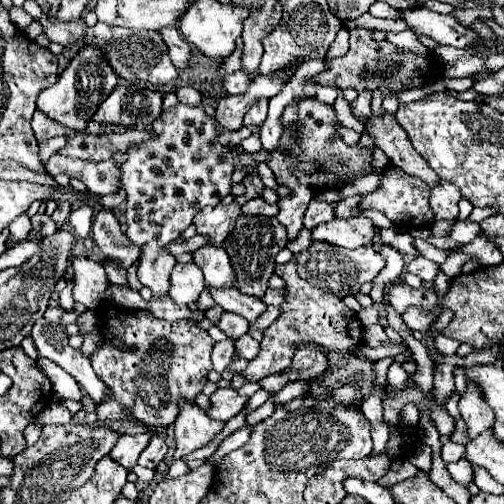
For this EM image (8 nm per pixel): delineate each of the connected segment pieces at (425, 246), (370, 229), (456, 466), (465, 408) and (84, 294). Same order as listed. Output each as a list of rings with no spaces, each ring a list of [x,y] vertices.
[[[414,239],[414,245],[416,245],[416,249],[426,257],[426,259],[430,259],[430,261],[436,261],[438,265],[442,265],[454,251],[450,249],[450,251],[446,251],[446,249],[438,249],[438,247],[434,247],[432,243],[428,243],[428,241],[422,241],[422,239]]]
[[[364,215],[350,219],[332,219],[312,229],[314,241],[326,241],[344,249],[358,249],[362,245],[370,245],[374,235],[376,235],[376,227]]]
[[[460,459],[456,463],[448,463],[446,469],[450,471],[452,479],[458,481],[460,485],[466,485],[468,481],[472,481],[472,465],[466,459]]]
[[[468,383],[466,391],[460,397],[460,415],[466,421],[468,433],[472,437],[480,435],[482,431],[490,429],[494,425],[494,411],[492,407],[488,407],[486,399],[482,397],[482,389],[478,387],[478,383]]]
[[[74,255],[70,259],[74,271],[74,301],[86,307],[96,307],[96,301],[104,299],[108,277],[104,267],[90,257]]]

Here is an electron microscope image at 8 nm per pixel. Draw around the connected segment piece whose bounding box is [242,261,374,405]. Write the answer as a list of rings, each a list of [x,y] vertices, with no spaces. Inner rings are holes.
[[[292,261],[278,265],[276,273],[286,281],[286,301],[280,305],[280,317],[264,331],[264,339],[260,343],[260,353],[256,359],[250,361],[250,365],[242,371],[246,381],[258,381],[266,375],[284,371],[294,355],[294,343],[308,341],[320,345],[328,359],[330,369],[324,373],[324,381],[318,383],[312,391],[314,397],[332,397],[346,405],[360,405],[362,399],[372,389],[372,363],[360,357],[352,357],[352,349],[362,345],[362,327],[360,321],[354,319],[356,313],[350,311],[340,297],[324,293],[322,289],[312,287],[308,281],[300,279],[296,273],[296,265]]]

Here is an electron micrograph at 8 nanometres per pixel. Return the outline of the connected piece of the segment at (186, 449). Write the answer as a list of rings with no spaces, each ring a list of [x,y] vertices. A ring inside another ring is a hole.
[[[182,403],[182,415],[178,415],[178,419],[174,421],[174,459],[182,459],[184,455],[208,445],[216,435],[222,433],[224,427],[226,423],[208,417],[196,403]]]

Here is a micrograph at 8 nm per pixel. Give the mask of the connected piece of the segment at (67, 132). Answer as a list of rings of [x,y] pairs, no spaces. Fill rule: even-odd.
[[[36,111],[34,113],[34,119],[32,119],[32,129],[34,129],[34,135],[38,139],[44,139],[44,137],[54,137],[54,135],[64,135],[64,137],[72,137],[72,135],[78,135],[78,131],[72,131],[60,123],[56,123],[54,119],[50,119],[48,115],[44,115],[42,111]]]

